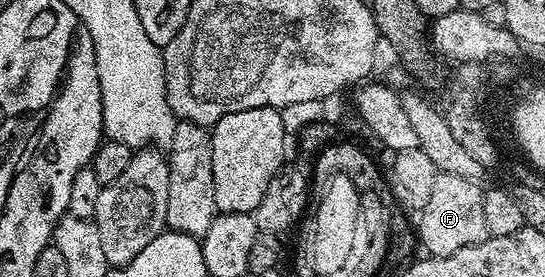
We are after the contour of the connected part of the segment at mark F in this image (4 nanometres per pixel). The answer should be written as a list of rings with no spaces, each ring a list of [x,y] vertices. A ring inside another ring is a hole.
[[[439,173],[431,189],[431,197],[425,208],[419,212],[415,223],[415,234],[422,248],[426,247],[430,256],[459,253],[459,249],[470,247],[490,238],[487,221],[483,214],[485,191],[477,179],[455,177],[455,173]]]

